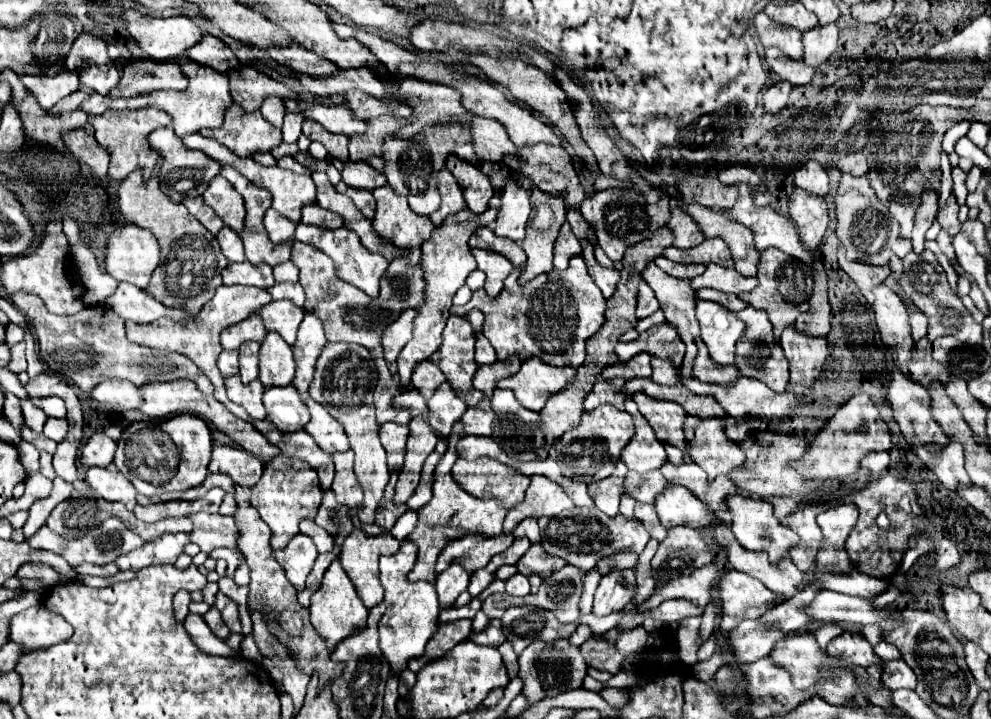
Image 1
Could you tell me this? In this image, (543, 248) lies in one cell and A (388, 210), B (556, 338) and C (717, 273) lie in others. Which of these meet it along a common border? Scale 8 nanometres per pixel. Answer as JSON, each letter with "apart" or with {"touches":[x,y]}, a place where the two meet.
{"A":"apart","B":{"touches":[534,277]},"C":"apart"}

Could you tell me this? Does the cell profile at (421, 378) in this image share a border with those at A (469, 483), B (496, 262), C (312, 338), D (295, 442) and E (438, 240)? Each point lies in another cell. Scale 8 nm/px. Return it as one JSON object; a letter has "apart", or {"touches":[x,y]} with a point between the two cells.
{"A":"apart","B":"apart","C":"apart","D":"apart","E":{"touches":[415,367]}}

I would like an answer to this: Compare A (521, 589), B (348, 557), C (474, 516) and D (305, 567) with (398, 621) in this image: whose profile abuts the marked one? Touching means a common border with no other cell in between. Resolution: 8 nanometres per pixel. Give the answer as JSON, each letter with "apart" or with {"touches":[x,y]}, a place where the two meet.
{"A":"apart","B":{"touches":[379,571]},"C":{"touches":[420,580]},"D":"apart"}

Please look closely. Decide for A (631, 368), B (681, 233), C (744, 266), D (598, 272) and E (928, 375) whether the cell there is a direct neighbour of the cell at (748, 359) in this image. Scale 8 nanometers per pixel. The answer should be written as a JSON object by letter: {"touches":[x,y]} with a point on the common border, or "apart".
{"A":"apart","B":"apart","C":"apart","D":"apart","E":"apart"}

